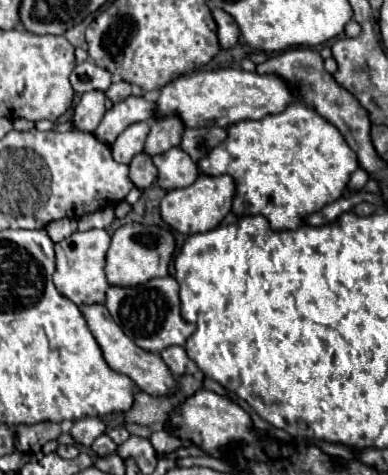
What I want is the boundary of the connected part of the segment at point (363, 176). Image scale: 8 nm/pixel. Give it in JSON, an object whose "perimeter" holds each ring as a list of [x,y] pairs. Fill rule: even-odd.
{"perimeter":[[[358,168],[351,176],[348,187],[352,191],[359,191],[369,180],[368,174],[362,168]]]}

